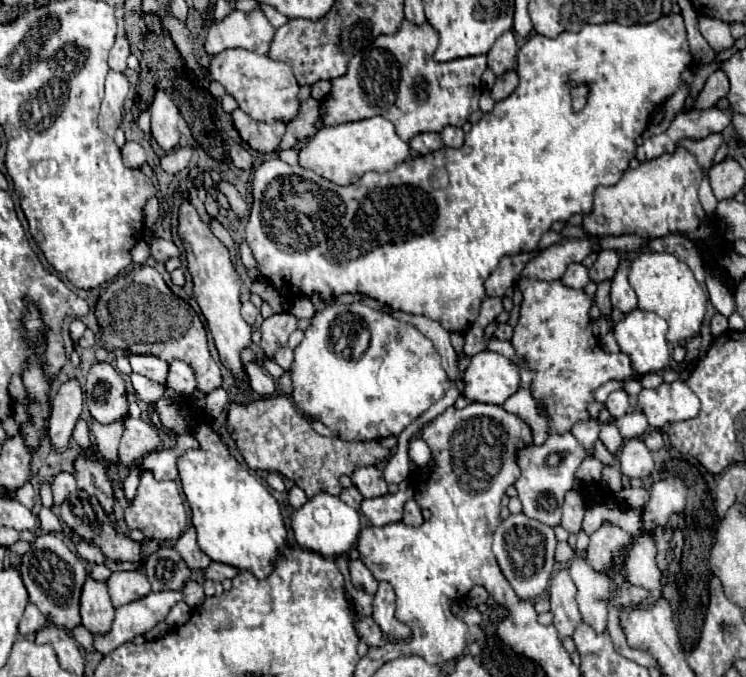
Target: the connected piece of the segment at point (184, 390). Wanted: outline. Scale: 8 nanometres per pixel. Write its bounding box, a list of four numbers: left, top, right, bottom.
[166,360,196,396]

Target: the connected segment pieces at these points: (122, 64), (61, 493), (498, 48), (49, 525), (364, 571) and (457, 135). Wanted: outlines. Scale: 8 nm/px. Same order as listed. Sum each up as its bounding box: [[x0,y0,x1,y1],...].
[[108,38,130,72],[52,472,78,508],[488,30,518,76],[39,508,62,533],[350,560,378,594],[440,126,464,148]]

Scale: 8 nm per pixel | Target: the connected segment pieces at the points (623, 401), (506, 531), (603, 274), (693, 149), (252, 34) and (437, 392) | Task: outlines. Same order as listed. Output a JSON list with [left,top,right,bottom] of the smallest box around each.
[[606,390,630,418],[494,512,554,600],[590,250,618,284],[682,134,722,176],[204,10,274,58],[290,304,450,440]]

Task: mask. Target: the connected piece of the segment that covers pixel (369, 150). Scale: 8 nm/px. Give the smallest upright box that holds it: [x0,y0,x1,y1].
[300,116,410,184]

